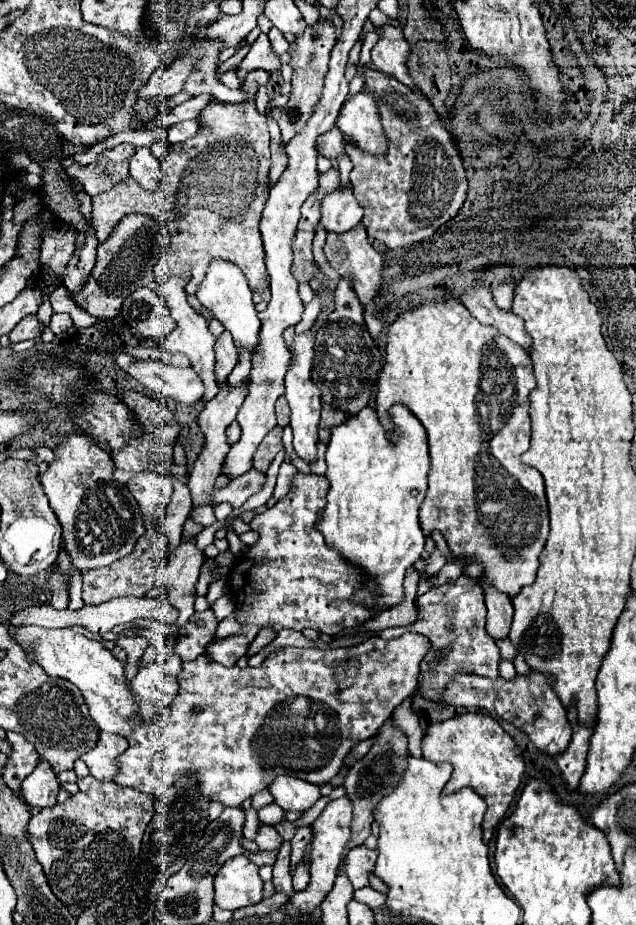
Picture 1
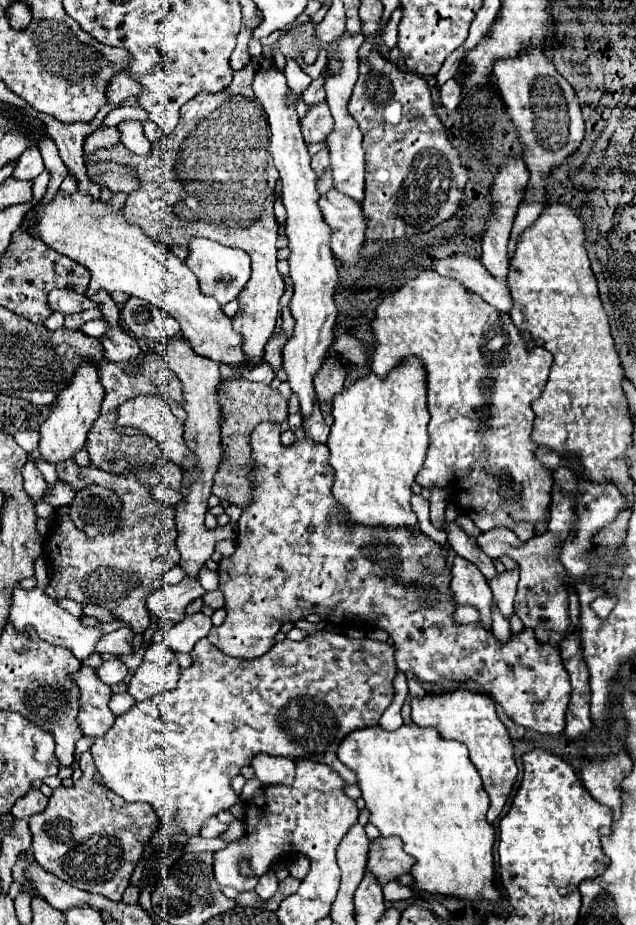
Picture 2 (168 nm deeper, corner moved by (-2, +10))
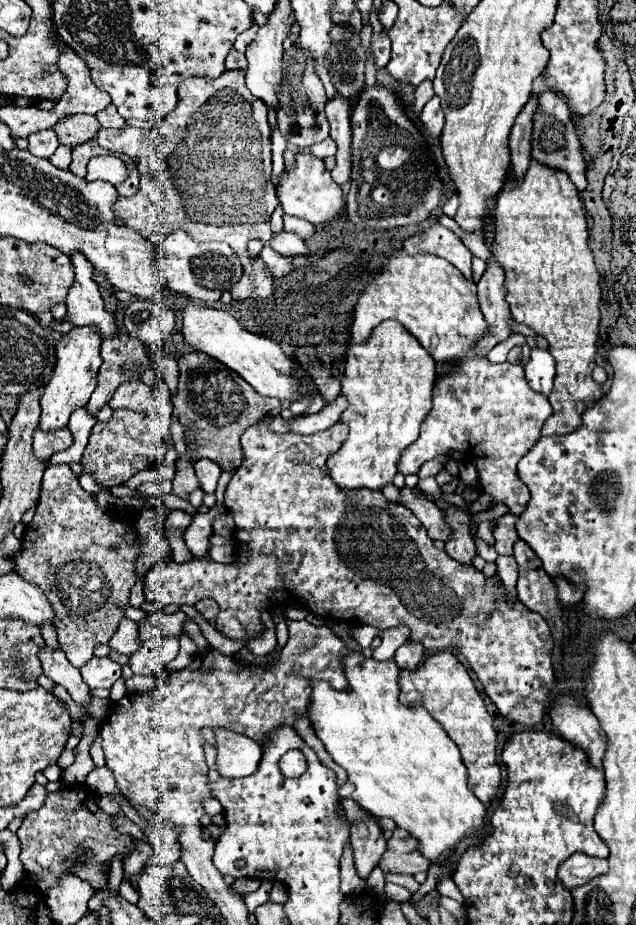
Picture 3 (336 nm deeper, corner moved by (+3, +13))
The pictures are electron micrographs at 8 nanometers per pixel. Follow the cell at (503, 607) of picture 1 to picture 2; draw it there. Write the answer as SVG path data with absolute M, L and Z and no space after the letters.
M455 522L451 524L443 524L445 530L447 530L447 536L449 536L449 544L453 546L453 550L457 552L457 556L473 562L487 580L493 580L497 576L497 570L491 562L491 558L477 546L475 538L469 538Z

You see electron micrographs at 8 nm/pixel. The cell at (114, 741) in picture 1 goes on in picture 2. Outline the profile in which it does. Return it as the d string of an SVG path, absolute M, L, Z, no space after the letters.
M81 666L81 670L73 674L73 680L81 688L83 712L79 716L79 722L83 734L91 738L107 734L115 722L115 714L107 706L111 698L111 688L99 680L97 670L91 666Z

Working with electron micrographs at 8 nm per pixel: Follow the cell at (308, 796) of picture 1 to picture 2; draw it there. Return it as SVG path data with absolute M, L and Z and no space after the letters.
M257 754L251 760L251 768L263 786L291 786L295 778L295 764L289 758Z

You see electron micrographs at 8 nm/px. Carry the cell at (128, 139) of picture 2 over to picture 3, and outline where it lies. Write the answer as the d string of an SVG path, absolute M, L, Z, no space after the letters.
M108 105L104 111L100 111L100 115L96 115L100 127L124 127L126 119L122 115L118 115L114 105Z

